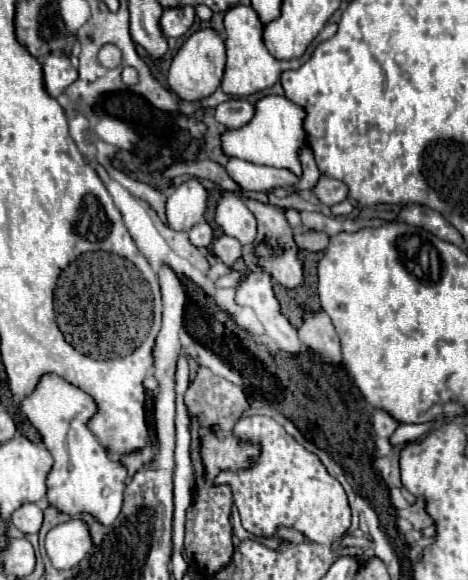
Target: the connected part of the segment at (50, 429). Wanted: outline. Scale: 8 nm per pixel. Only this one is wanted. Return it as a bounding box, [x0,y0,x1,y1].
[20,373,126,525]

